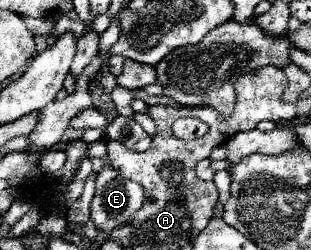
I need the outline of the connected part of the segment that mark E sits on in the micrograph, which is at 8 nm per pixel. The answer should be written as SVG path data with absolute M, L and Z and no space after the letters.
M104 167L96 177L90 221L96 229L110 233L128 223L144 203L144 191L136 181L124 179L116 169Z

